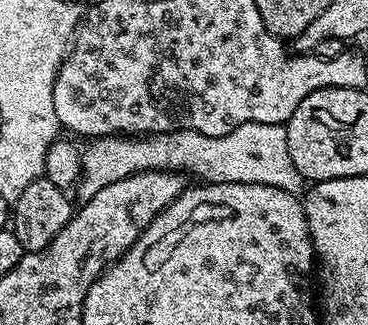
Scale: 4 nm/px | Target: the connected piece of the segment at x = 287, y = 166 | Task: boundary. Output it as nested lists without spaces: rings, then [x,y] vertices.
[[[244,123],[228,131],[228,135],[215,137],[200,135],[191,129],[149,135],[115,135],[93,138],[87,145],[90,146],[80,153],[80,180],[76,185],[76,193],[82,199],[96,195],[100,187],[108,187],[108,183],[116,183],[116,179],[153,169],[168,169],[171,173],[198,177],[194,179],[215,185],[260,183],[280,187],[280,191],[295,195],[301,194],[304,189],[300,171],[296,171],[292,155],[288,155],[285,125]]]

